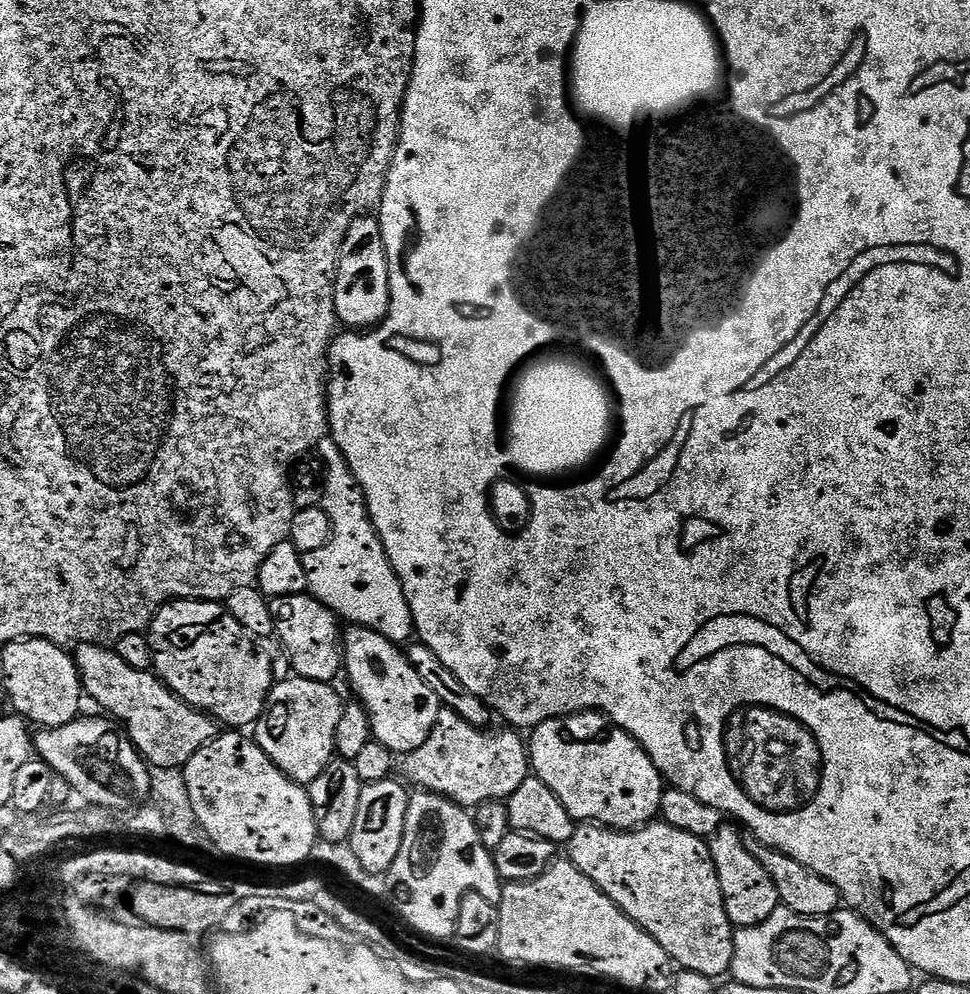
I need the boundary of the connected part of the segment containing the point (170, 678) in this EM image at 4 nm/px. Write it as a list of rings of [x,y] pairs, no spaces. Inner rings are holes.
[[[174,600],[164,605],[150,625],[150,639],[152,641],[152,654],[154,657],[154,671],[160,677],[162,683],[169,688],[178,698],[184,700],[190,707],[199,712],[207,712],[213,720],[232,730],[248,730],[255,725],[263,714],[268,702],[268,693],[271,692],[274,683],[272,677],[272,660],[264,652],[256,649],[257,641],[249,636],[247,630],[241,626],[234,614],[228,612],[223,603],[214,600]]]

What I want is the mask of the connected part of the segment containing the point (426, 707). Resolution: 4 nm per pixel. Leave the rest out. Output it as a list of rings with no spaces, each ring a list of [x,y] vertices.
[[[349,627],[342,636],[342,668],[346,676],[348,672],[348,680],[356,691],[355,699],[370,718],[372,740],[375,743],[386,746],[394,754],[407,754],[418,750],[418,746],[426,742],[440,717],[442,705],[438,694],[434,694],[434,690],[422,682],[418,670],[414,670],[407,655],[397,645],[369,628]]]

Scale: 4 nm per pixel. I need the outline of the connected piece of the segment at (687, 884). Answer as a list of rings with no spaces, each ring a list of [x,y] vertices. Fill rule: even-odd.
[[[584,822],[574,830],[574,834],[566,845],[566,851],[568,851],[566,852],[567,859],[571,860],[574,866],[578,866],[578,870],[582,874],[586,874],[586,878],[590,878],[590,882],[594,882],[594,886],[598,886],[598,890],[602,890],[602,894],[606,894],[606,898],[610,898],[610,902],[614,902],[614,906],[618,906],[622,910],[622,914],[629,916],[642,931],[650,934],[650,938],[654,938],[654,942],[658,942],[658,946],[662,946],[662,950],[666,950],[668,959],[673,965],[686,971],[696,971],[698,974],[711,978],[727,977],[731,973],[732,959],[734,958],[734,926],[726,914],[722,890],[718,886],[718,874],[712,861],[712,849],[707,839],[694,834],[686,834],[684,830],[674,830],[674,826],[663,822],[645,824],[644,827],[635,830],[602,828],[598,824]]]

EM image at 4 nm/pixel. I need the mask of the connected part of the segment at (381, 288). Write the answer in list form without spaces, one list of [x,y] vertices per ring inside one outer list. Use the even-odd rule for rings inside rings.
[[[372,214],[354,218],[354,222],[350,222],[350,230],[346,230],[336,267],[336,319],[348,330],[371,330],[386,318],[389,294],[388,259],[386,246],[382,242],[380,221]]]

